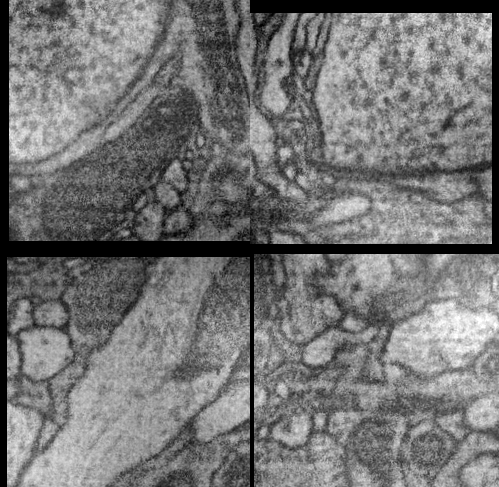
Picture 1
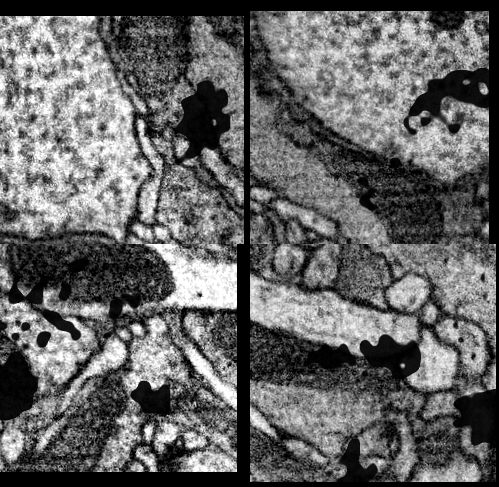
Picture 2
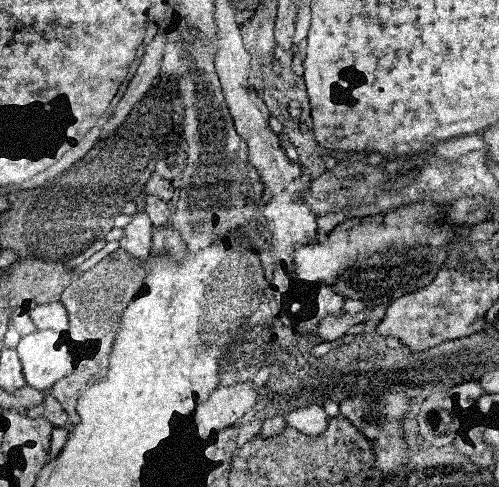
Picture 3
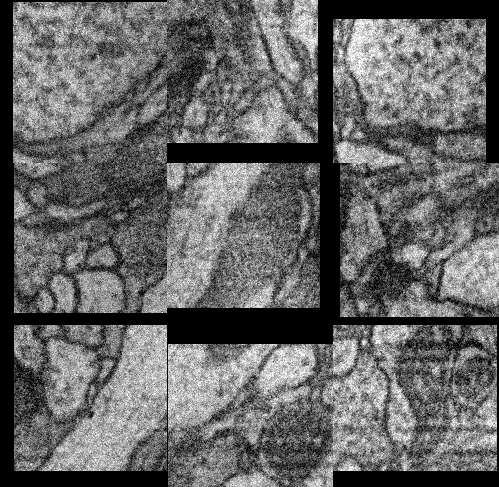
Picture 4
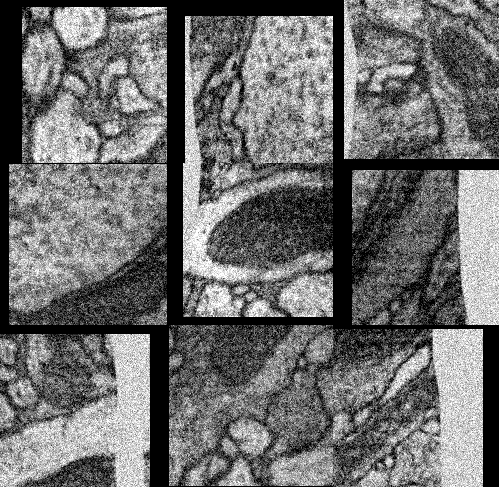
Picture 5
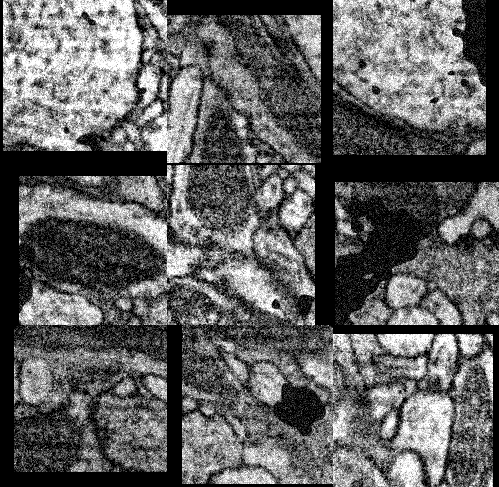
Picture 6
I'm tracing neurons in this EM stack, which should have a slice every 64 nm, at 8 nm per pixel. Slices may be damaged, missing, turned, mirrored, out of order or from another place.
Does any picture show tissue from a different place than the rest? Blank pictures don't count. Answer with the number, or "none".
none

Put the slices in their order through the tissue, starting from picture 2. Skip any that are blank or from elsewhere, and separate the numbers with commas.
2, 5, 6, 3, 1, 4

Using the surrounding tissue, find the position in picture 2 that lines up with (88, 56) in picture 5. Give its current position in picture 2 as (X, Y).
(423, 390)

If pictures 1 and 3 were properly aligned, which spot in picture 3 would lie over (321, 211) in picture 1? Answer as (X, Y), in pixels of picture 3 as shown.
(321, 186)

